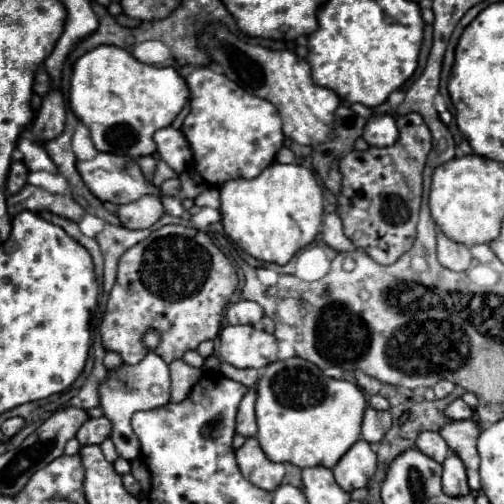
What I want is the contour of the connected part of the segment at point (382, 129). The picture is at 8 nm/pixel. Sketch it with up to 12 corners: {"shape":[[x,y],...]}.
{"shape":[[371,115],[363,139],[375,147],[397,141],[395,119]]}

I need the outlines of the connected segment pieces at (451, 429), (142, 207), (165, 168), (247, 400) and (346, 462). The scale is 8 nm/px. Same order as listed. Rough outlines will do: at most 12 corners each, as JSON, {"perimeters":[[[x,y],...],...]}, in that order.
{"perimeters":[[[477,417],[451,421],[439,435],[465,463],[469,487],[479,483]],[[157,195],[119,205],[121,225],[149,229],[165,209]],[[159,161],[153,185],[159,187],[175,173],[165,161]],[[249,387],[237,411],[237,433],[257,435],[255,387]],[[359,439],[333,467],[347,493],[365,489],[377,455]]]}

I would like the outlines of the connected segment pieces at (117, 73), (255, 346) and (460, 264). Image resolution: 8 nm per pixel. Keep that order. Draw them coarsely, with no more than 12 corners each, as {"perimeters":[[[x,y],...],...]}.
{"perimeters":[[[101,45],[69,105],[101,153],[155,153],[189,101],[173,67]],[[227,325],[221,359],[239,369],[277,361],[277,339],[253,325]],[[437,235],[437,259],[451,271],[471,265],[469,247]]]}

